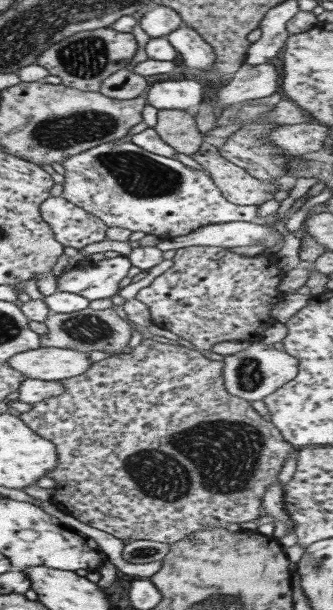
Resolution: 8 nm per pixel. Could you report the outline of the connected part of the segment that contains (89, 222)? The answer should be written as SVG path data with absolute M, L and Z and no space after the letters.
M61 196L45 198L40 203L39 215L63 248L80 251L86 245L105 240L107 226Z

